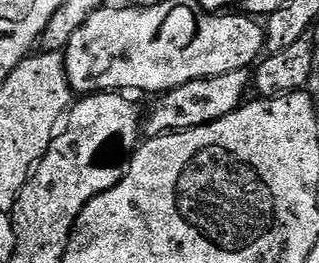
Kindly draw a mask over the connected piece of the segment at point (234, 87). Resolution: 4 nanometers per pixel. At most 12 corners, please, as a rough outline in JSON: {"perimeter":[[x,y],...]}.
{"perimeter":[[248,69],[155,98],[145,138],[193,129],[245,104]]}

